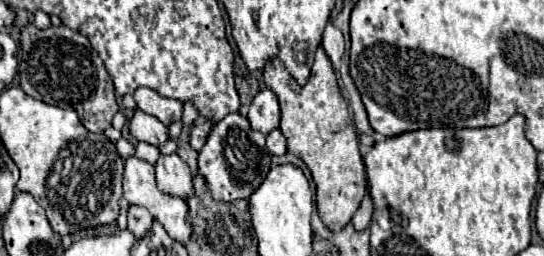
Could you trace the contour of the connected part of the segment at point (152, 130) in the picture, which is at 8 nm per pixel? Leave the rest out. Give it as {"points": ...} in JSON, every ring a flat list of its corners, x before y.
{"points":[[135,110,133,118,129,120,129,134,139,142,159,146,161,154,177,152,177,142,167,138,167,126,163,126,157,118,153,118,141,110]]}

